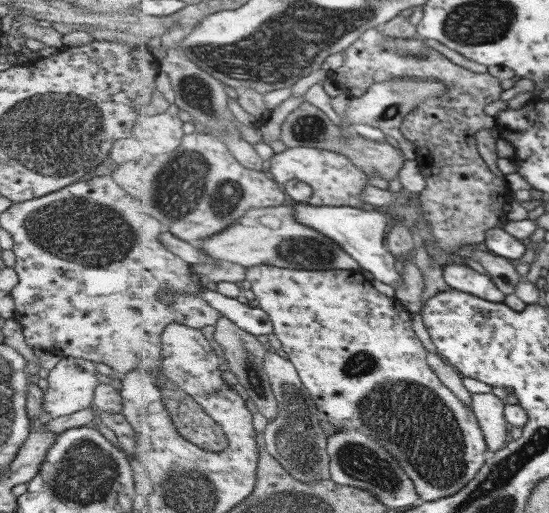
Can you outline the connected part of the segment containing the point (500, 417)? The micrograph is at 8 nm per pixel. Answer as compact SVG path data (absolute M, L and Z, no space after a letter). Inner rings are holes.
M473 393L472 410L485 430L487 445L493 454L508 446L511 424L506 418L505 401L495 393Z

